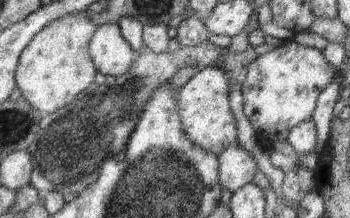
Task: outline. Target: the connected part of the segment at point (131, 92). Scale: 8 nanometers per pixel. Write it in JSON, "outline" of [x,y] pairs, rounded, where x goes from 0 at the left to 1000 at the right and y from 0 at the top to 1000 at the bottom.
{"outline":[[[603,188],[546,216],[514,216],[506,234],[451,248],[423,229],[371,298],[354,349],[231,422],[194,486],[154,523],[154,550],[114,550],[103,642],[80,670],[86,725],[97,734],[89,849],[109,881],[171,881],[194,927],[211,917],[251,849],[269,844],[286,780],[286,734],[329,725],[354,734],[360,661],[374,606],[411,505],[429,431],[474,385],[514,312],[554,303],[566,321],[600,307],[634,257],[654,248],[651,216],[629,220]]]}

